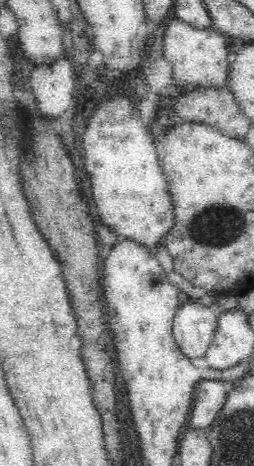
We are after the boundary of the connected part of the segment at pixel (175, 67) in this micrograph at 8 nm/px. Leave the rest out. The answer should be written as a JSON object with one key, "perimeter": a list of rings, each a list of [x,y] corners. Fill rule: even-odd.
{"perimeter":[[[172,19],[165,26],[163,55],[171,64],[175,85],[198,84],[198,89],[224,87],[231,60],[229,38],[214,26],[198,28],[178,19]]]}

